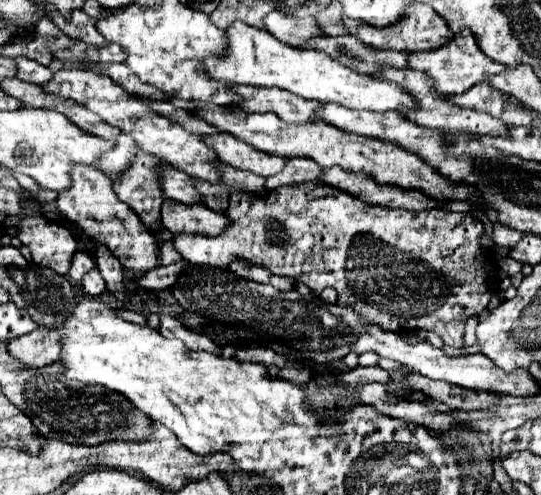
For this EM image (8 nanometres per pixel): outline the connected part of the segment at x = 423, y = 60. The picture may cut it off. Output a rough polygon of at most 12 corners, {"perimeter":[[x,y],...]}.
{"perimeter":[[462,29],[438,49],[412,53],[436,91],[460,95],[508,69]]}

